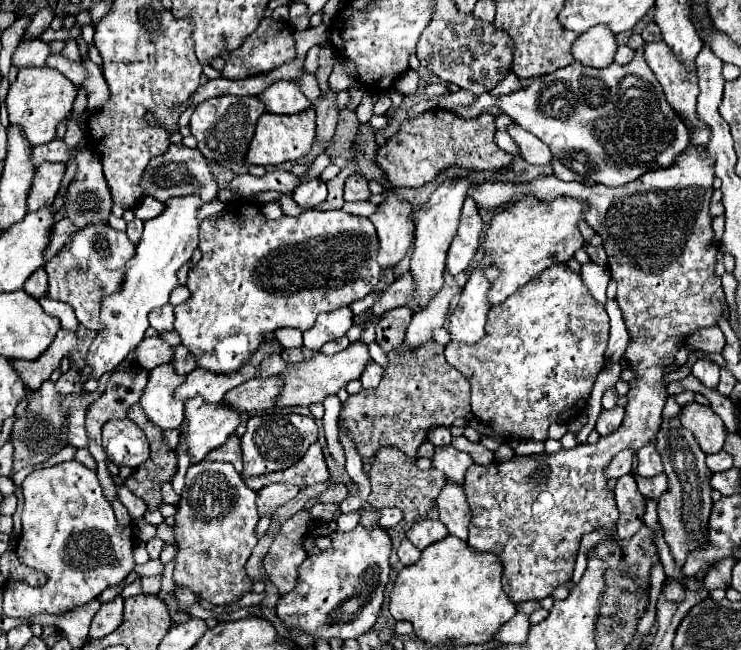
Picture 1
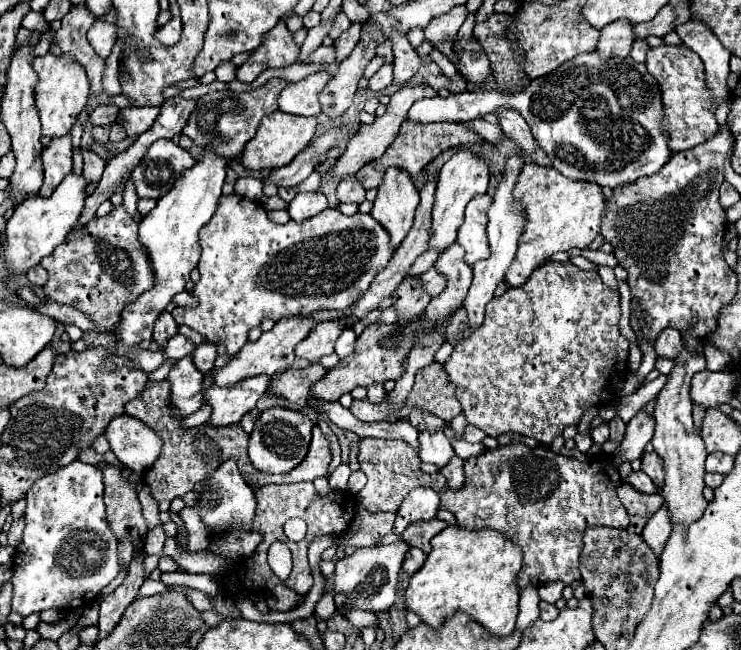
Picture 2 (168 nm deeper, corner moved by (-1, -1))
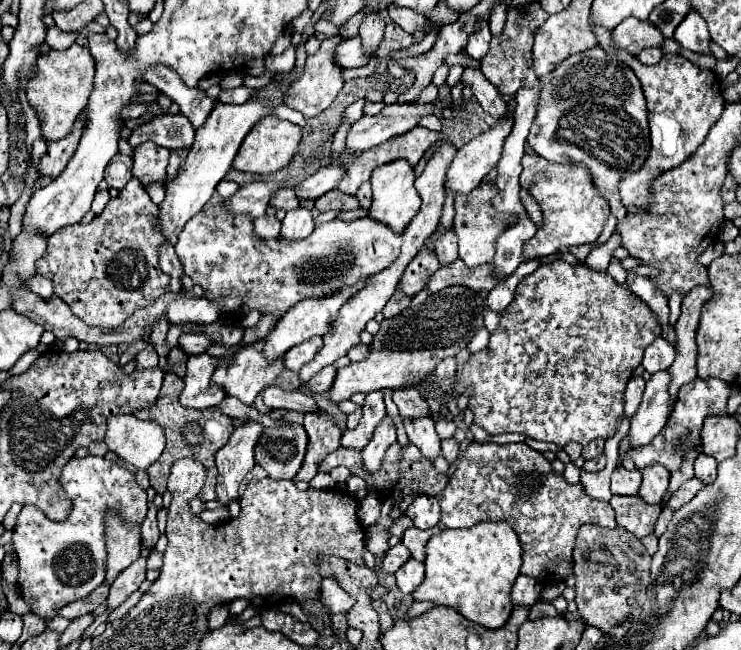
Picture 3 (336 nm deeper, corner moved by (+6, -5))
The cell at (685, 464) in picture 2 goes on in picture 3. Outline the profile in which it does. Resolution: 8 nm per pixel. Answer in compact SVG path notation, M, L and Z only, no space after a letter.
M696 287L682 301L680 319L674 325L674 331L676 331L676 359L668 369L668 373L670 373L668 393L670 393L672 401L678 399L678 389L682 385L696 379L696 359L698 359L696 329L698 329L702 305L710 297L712 297L710 287Z

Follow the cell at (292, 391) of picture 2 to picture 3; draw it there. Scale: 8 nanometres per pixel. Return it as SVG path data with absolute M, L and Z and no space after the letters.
M330 365L330 367L324 367L320 373L316 373L308 383L304 383L302 387L310 393L324 393L326 389L330 389L332 381L334 381L334 375L336 375L336 367Z

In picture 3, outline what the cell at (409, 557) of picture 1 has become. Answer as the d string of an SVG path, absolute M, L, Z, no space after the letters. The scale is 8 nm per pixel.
M410 559L396 573L396 583L402 593L412 593L424 581L424 563Z

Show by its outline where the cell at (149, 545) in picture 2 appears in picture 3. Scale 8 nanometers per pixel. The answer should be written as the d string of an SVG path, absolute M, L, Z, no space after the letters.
M150 503L148 507L148 513L146 513L146 519L142 523L142 543L146 549L154 549L156 541L158 541L158 527L156 527L156 507L154 503Z

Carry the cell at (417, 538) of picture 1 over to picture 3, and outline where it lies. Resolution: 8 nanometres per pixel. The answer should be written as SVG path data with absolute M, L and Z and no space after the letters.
M410 527L404 531L404 537L402 537L402 543L410 549L412 557L416 561L424 561L426 559L426 553L424 553L424 545L426 541L432 537L432 535L438 535L440 529L438 527L432 527L428 531L422 531L422 529L416 529L416 527Z

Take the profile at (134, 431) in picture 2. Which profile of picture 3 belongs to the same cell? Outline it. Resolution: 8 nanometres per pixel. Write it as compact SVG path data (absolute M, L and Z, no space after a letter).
M116 415L108 419L104 443L108 451L136 469L148 469L164 451L164 431L152 421L140 421L134 415Z

